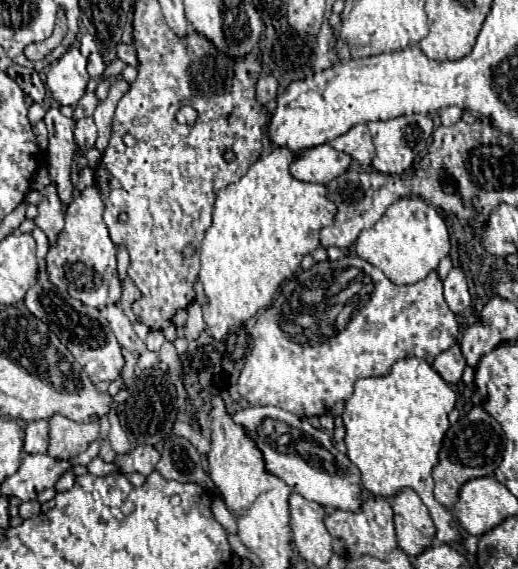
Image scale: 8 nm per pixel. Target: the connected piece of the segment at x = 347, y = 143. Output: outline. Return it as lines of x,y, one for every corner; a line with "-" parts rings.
366,124
352,126
346,134
333,140
332,146
338,151
349,154
356,161
357,159
371,159
371,154
373,159
374,142

